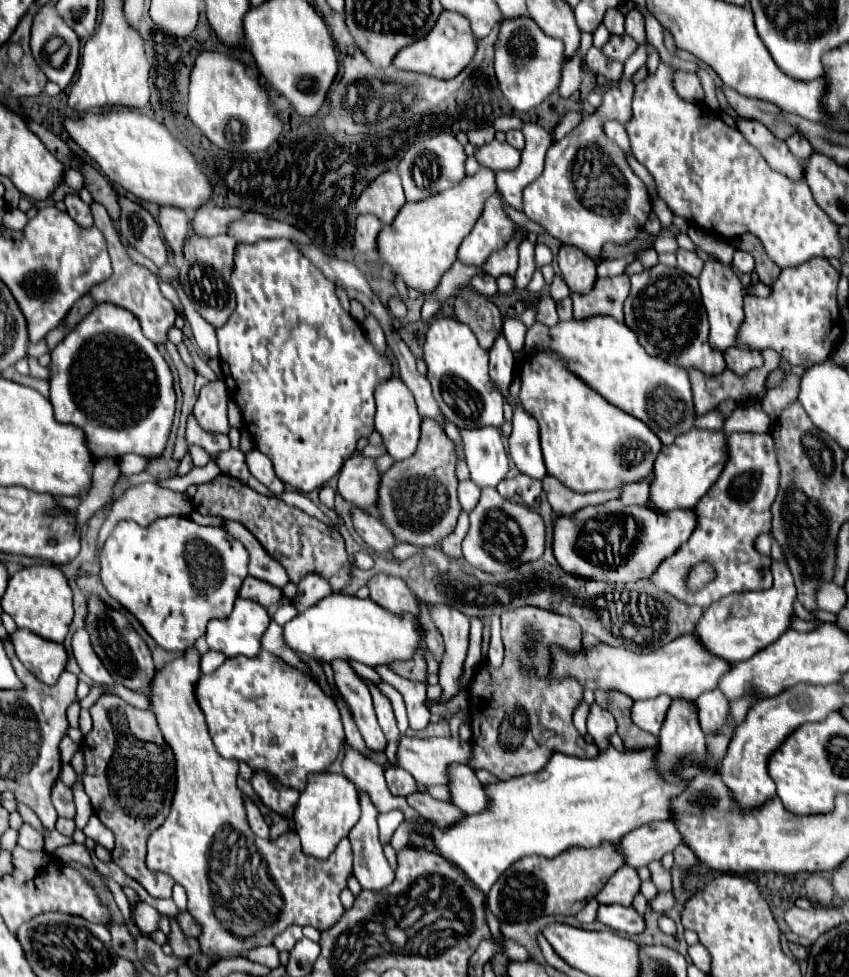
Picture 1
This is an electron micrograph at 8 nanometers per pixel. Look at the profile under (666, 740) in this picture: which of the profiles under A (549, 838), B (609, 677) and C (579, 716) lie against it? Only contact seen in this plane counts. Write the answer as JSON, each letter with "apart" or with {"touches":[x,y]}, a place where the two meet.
{"A":{"touches":[687,755]},"B":{"touches":[684,698]},"C":"apart"}

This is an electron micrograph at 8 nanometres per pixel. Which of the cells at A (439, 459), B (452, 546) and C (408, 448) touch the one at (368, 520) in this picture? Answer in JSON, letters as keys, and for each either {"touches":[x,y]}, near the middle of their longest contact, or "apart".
{"A":{"touches":[387,528]},"B":"apart","C":"apart"}

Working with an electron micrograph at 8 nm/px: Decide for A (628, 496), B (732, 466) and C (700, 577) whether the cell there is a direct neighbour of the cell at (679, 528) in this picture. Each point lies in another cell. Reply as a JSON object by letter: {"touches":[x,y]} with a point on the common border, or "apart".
{"A":{"touches":[632,504]},"B":{"touches":[681,545]},"C":"apart"}

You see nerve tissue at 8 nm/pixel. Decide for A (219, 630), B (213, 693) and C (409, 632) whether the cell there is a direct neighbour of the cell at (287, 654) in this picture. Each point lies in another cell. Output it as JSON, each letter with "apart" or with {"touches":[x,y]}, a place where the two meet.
{"A":{"touches":[263,634]},"B":{"touches":[286,662]},"C":{"touches":[286,642]}}

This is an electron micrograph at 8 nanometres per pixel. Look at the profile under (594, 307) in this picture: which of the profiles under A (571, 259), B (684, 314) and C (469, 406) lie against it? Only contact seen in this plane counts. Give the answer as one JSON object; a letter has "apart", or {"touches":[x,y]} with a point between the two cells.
{"A":{"touches":[585,293]},"B":{"touches":[626,298]},"C":"apart"}

